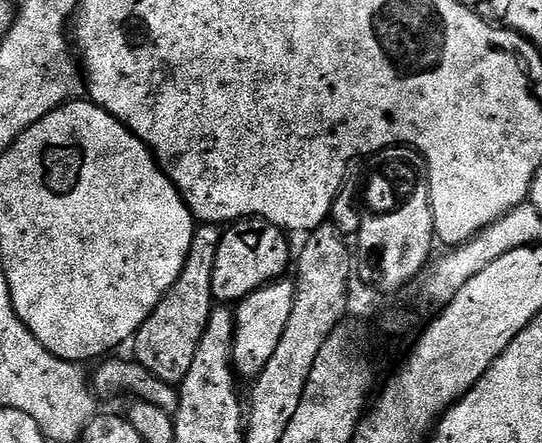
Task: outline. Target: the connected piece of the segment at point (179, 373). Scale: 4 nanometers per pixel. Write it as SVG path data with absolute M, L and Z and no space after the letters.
M201 226L194 231L187 262L183 262L183 270L179 278L175 278L175 286L167 290L167 294L159 302L157 309L149 315L147 322L143 322L143 326L131 341L135 360L155 379L162 380L164 383L179 386L183 378L187 378L187 370L191 370L191 362L195 359L195 350L199 350L199 338L203 338L203 330L207 330L209 316L215 307L211 278L215 274L215 254L219 254L219 242L222 235L222 229L217 226Z

